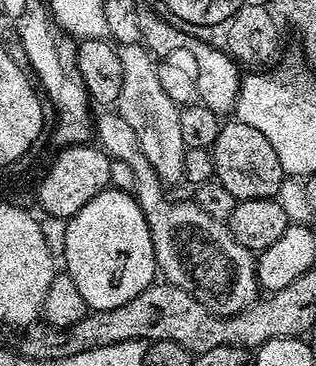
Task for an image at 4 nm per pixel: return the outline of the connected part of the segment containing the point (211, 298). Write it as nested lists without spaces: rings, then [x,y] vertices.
[[[118,112],[101,113],[104,114],[101,117],[99,114],[94,121],[95,140],[113,161],[134,167],[132,190],[150,227],[156,267],[163,280],[174,287],[184,287],[194,295],[194,299],[198,299],[198,303],[202,303],[202,307],[219,317],[233,317],[235,313],[255,305],[261,288],[256,280],[256,257],[253,250],[242,247],[242,243],[234,239],[227,224],[206,215],[206,211],[202,211],[195,200],[171,201],[164,182],[154,167],[150,167],[146,155],[142,155],[134,127],[130,127],[130,123],[126,123],[126,119],[122,119]]]

